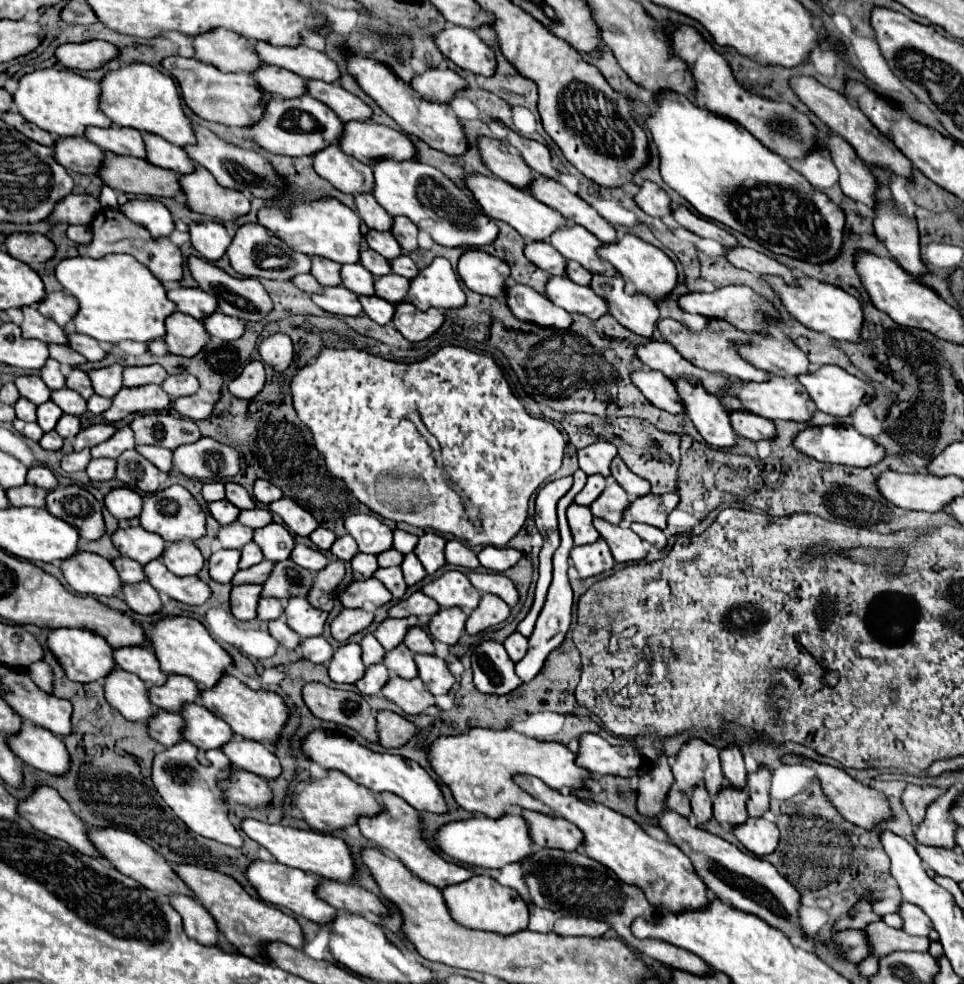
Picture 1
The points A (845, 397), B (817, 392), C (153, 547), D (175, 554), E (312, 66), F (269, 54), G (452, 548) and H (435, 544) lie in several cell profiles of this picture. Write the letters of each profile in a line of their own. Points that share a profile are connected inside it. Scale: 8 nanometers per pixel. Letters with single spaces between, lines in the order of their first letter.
A B
C
D
E F
G
H

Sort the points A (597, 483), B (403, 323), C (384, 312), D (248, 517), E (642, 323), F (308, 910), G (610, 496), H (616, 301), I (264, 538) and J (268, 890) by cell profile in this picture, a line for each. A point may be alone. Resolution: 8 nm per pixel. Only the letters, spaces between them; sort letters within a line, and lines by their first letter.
A
B
C
D
E H
F J
G
I

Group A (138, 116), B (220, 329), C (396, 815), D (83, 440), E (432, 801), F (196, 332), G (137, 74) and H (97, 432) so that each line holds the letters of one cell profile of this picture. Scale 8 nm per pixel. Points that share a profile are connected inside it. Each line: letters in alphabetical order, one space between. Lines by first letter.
A G
B
C
D H
E
F

